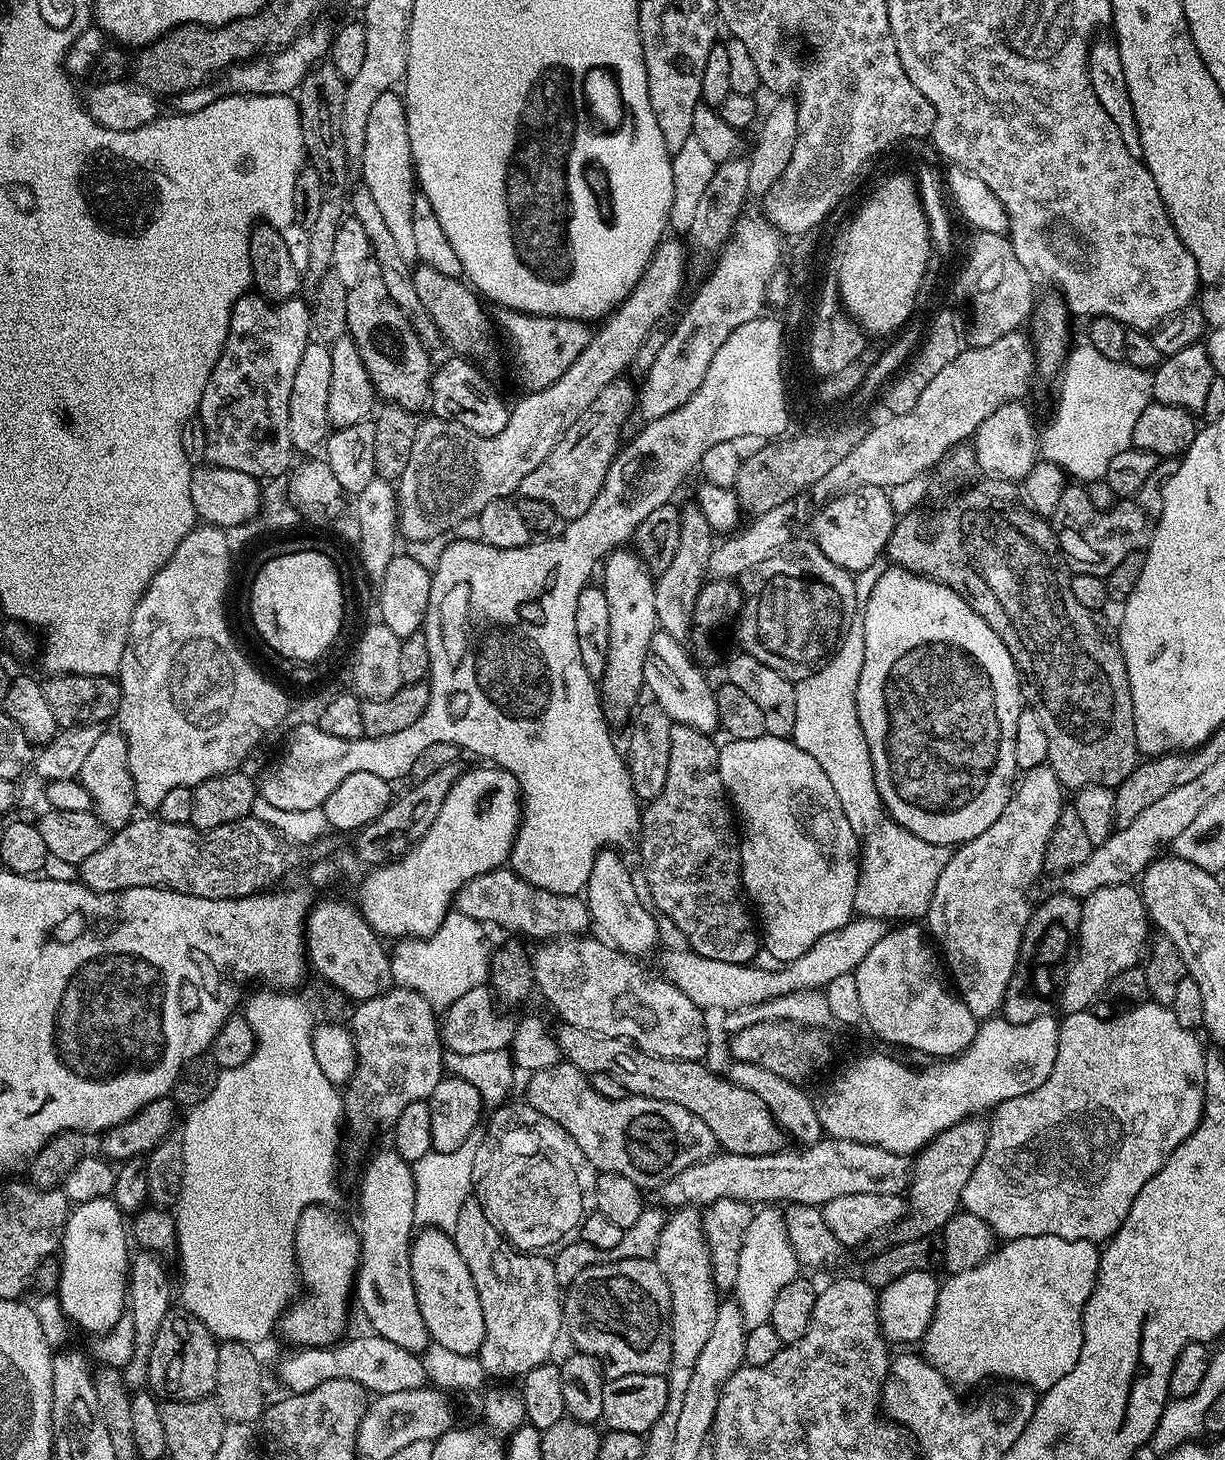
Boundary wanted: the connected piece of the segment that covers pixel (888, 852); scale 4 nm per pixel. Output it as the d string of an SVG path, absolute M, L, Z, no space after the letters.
M857 618L840 639L839 648L815 672L795 681L794 730L790 739L802 750L806 750L810 758L815 758L818 766L822 766L826 778L830 778L830 786L834 786L834 794L838 794L838 802L842 802L842 811L850 821L850 830L854 830L856 839L860 841L860 873L854 894L856 912L885 922L916 922L919 921L919 916L920 919L927 917L934 886L938 886L938 876L942 874L942 870L946 870L950 852L945 845L922 842L922 838L898 826L898 822L894 822L894 818L884 809L878 786L874 782L870 752L862 734L862 726L858 722L856 709L856 691L858 678L862 674L863 657L864 621Z

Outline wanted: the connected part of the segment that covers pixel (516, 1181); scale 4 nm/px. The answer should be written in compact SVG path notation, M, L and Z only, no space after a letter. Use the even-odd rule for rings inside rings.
M554 1134L554 1140L558 1138L558 1150L550 1150L544 1152L542 1158L546 1160L528 1160L528 1172L504 1172L504 1174L494 1174L496 1178L480 1178L480 1176L472 1176L472 1190L475 1200L480 1203L482 1210L486 1214L488 1221L504 1235L504 1239L512 1245L513 1248L520 1249L521 1252L529 1254L555 1254L561 1252L566 1246L570 1246L575 1240L580 1239L580 1231L582 1230L582 1222L586 1222L586 1218L593 1212L596 1207L596 1177L598 1170L590 1170L592 1163L586 1158L586 1154L582 1154L582 1150L578 1150L578 1146L570 1138L570 1134L560 1136Z

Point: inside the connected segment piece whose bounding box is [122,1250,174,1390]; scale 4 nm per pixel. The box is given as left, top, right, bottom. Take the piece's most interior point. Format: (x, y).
(149, 1299)

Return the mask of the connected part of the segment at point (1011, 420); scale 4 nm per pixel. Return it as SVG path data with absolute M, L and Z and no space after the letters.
M1023 399L1012 400L998 406L982 426L978 426L974 437L977 469L985 477L1020 482L1036 465L1038 459L1038 424L1032 421Z

